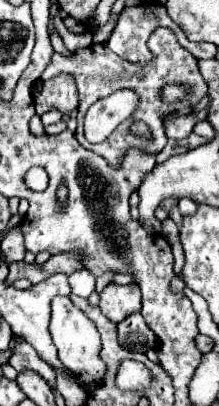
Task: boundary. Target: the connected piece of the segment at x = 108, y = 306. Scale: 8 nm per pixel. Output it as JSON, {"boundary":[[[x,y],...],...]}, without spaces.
{"boundary":[[[109,284],[109,286],[105,286],[105,290],[101,292],[99,308],[113,324],[119,324],[129,314],[141,310],[139,286],[137,284],[127,284],[127,286]]]}

